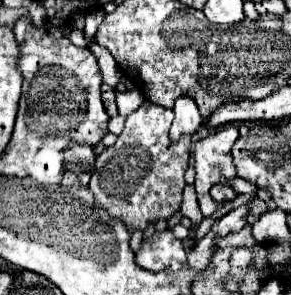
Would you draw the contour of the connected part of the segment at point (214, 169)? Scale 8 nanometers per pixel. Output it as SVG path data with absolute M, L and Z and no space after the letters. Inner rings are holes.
M225 125L219 127L215 133L207 135L205 139L199 139L193 149L193 159L195 159L195 189L199 197L199 207L203 211L203 217L211 217L217 213L217 209L233 203L233 201L215 201L209 195L209 189L217 183L229 185L235 173L233 157L231 157L231 147L237 141L239 131L235 125Z

